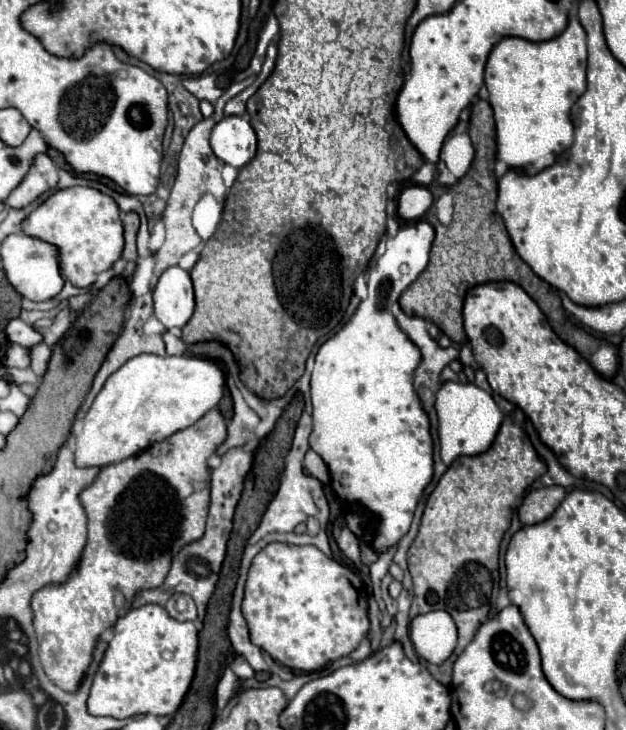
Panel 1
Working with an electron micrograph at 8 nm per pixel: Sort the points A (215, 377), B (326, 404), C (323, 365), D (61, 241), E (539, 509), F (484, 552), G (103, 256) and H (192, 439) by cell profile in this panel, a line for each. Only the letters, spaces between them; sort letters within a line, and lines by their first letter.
A
B C
D G
E
F
H

